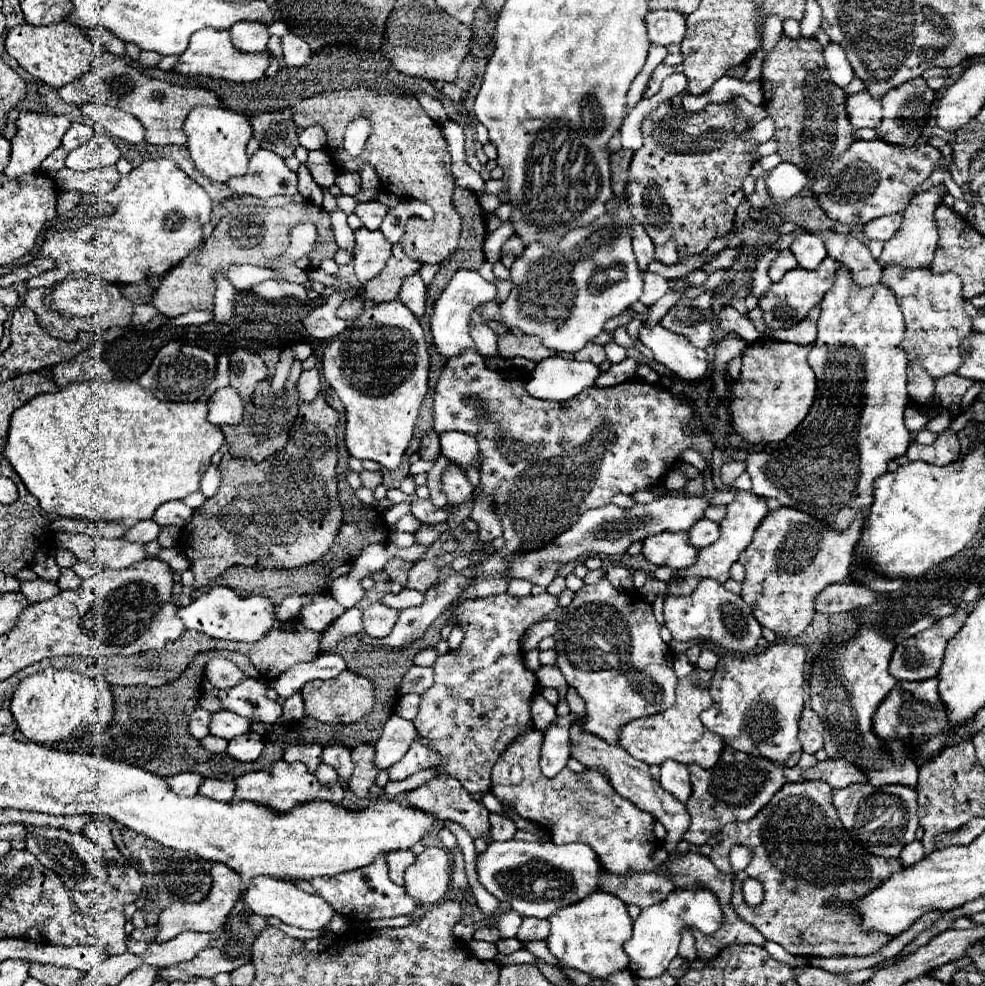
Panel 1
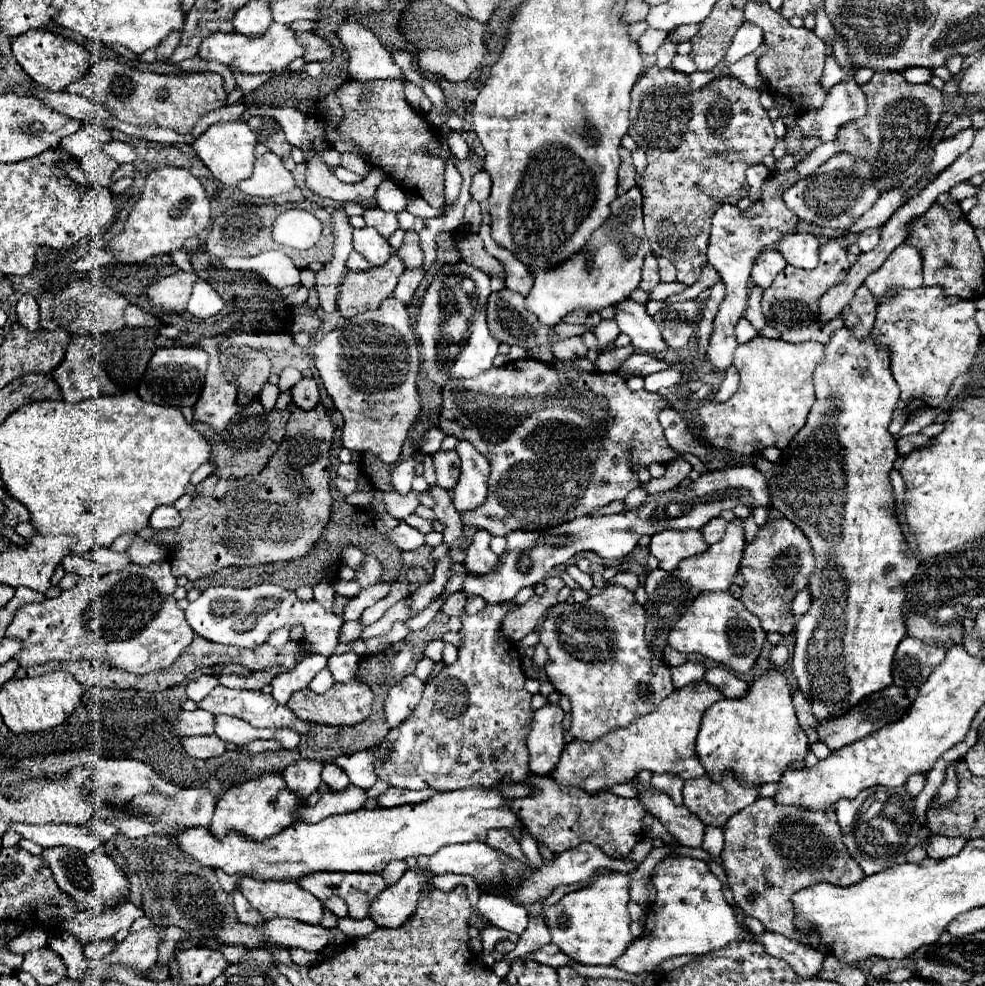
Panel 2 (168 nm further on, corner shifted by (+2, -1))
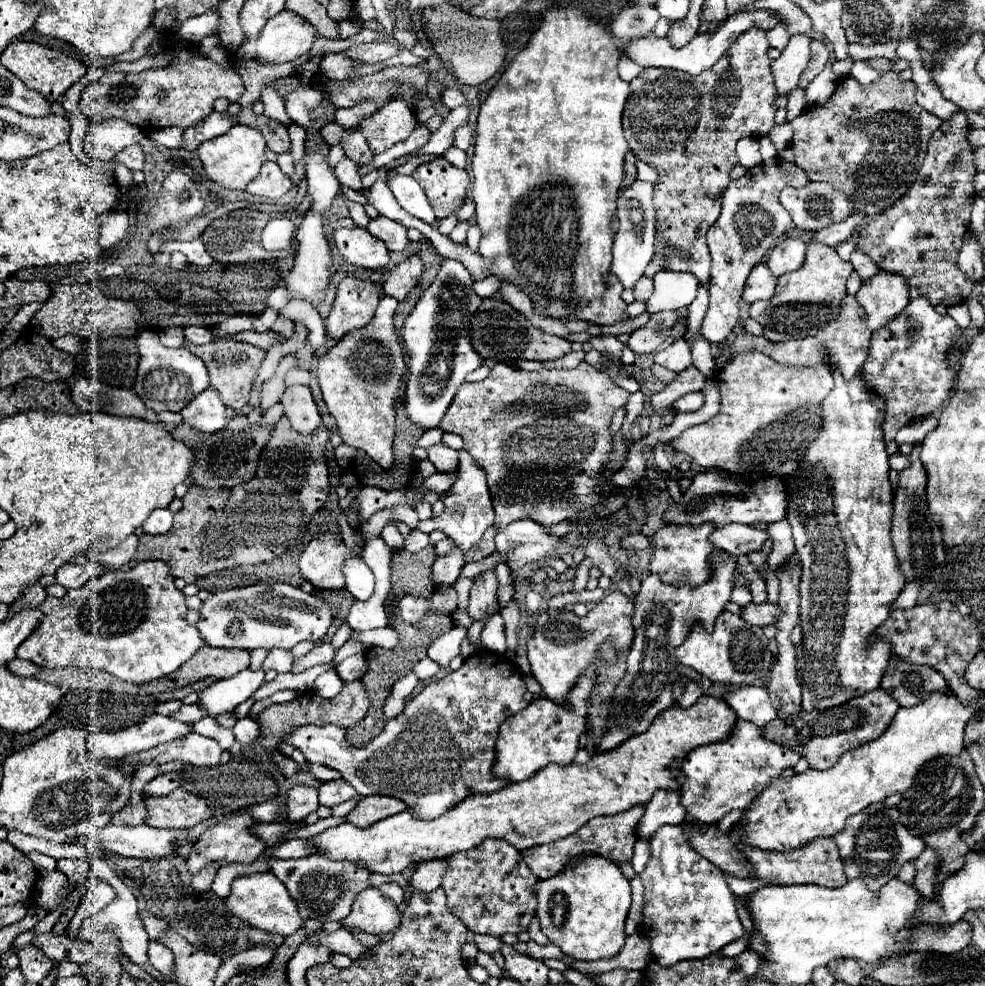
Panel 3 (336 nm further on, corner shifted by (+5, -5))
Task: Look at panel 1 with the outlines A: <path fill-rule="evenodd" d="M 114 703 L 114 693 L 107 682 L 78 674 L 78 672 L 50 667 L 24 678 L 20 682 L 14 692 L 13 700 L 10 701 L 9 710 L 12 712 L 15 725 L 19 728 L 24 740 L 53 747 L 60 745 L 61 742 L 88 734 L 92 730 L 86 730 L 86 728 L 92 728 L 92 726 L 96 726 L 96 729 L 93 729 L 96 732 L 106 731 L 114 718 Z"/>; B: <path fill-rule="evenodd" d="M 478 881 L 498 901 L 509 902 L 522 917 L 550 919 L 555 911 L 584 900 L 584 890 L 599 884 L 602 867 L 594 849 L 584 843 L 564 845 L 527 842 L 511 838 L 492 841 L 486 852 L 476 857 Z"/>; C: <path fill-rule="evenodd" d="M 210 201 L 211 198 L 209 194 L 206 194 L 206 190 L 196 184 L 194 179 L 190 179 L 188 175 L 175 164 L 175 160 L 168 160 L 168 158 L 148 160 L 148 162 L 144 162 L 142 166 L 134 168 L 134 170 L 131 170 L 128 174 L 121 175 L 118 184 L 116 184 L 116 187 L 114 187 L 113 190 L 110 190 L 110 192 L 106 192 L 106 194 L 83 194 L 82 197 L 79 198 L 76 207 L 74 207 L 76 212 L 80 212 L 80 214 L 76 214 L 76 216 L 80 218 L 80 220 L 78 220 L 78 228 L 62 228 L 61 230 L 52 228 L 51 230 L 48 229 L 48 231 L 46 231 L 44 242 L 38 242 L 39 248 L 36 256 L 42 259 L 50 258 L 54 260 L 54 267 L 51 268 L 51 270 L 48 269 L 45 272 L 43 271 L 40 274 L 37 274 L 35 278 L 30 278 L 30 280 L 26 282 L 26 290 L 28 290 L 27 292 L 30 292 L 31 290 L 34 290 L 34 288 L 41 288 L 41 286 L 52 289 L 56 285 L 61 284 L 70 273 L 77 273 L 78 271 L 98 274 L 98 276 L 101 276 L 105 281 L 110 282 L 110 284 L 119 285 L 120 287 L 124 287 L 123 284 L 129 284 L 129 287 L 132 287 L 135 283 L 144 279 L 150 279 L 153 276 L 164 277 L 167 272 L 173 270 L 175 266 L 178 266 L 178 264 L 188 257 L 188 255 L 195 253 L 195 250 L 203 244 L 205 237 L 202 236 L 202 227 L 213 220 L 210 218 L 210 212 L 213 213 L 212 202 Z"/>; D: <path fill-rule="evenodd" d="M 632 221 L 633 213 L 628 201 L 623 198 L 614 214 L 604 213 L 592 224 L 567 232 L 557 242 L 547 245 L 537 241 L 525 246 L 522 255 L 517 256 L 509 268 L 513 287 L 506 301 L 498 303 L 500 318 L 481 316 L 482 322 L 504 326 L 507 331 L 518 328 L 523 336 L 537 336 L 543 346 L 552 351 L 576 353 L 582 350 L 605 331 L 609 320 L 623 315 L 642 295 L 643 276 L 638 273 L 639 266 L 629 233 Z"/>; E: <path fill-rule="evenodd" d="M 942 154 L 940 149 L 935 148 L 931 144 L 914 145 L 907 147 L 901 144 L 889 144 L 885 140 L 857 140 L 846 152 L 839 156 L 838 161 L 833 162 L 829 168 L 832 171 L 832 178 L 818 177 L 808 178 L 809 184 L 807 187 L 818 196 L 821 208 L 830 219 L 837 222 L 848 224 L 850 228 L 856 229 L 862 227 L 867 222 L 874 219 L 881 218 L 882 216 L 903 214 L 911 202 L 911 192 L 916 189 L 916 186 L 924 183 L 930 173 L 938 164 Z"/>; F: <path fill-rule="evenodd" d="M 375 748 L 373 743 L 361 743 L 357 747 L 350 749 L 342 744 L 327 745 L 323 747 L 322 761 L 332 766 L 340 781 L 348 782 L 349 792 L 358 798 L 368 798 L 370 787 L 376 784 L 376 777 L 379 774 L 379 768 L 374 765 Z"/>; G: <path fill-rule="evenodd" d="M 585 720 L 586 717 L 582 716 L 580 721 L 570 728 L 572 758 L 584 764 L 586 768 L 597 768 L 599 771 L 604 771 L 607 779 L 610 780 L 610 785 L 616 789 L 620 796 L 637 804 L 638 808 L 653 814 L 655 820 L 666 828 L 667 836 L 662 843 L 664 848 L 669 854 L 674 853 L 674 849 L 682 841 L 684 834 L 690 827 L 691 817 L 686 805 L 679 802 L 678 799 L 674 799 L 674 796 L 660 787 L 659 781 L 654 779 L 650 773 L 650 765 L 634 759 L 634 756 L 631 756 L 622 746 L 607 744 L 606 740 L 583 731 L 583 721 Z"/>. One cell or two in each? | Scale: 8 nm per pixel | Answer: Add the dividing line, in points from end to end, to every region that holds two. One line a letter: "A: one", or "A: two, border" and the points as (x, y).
A: one
B: one
C: one
D: one
E: one
F: two, border (351, 749), (350, 757), (354, 766), (348, 782)
G: one

